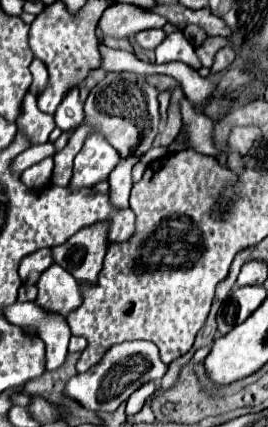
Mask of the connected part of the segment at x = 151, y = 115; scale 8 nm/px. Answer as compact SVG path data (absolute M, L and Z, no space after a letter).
M111 72L107 74L87 96L85 102L85 120L83 124L73 132L69 138L69 144L53 156L54 168L51 176L51 184L55 186L67 186L73 175L73 158L81 150L85 138L93 132L99 132L107 138L107 142L119 150L121 162L119 166L109 174L109 198L111 204L117 210L129 208L129 192L133 186L131 180L131 168L137 164L139 156L147 152L153 146L155 136L159 134L159 100L157 100L157 88L147 84L143 76L131 76L129 72Z

